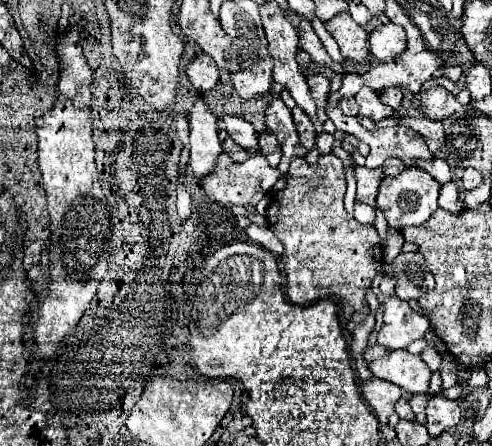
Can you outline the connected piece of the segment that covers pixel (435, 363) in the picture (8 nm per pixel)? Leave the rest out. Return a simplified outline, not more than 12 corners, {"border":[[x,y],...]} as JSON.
{"border":[[433,345],[421,351],[419,357],[431,371],[439,371],[441,355]]}

